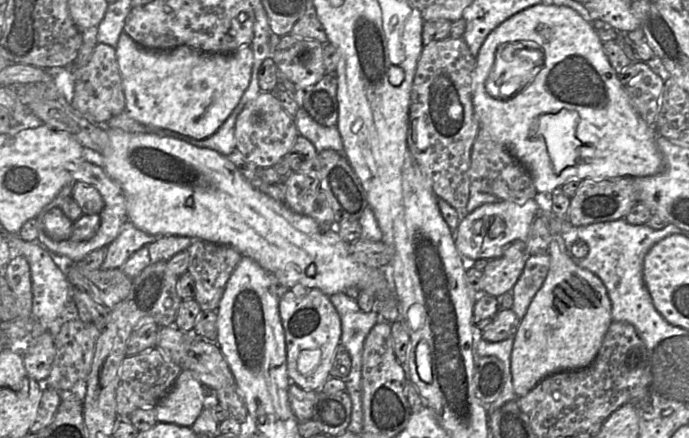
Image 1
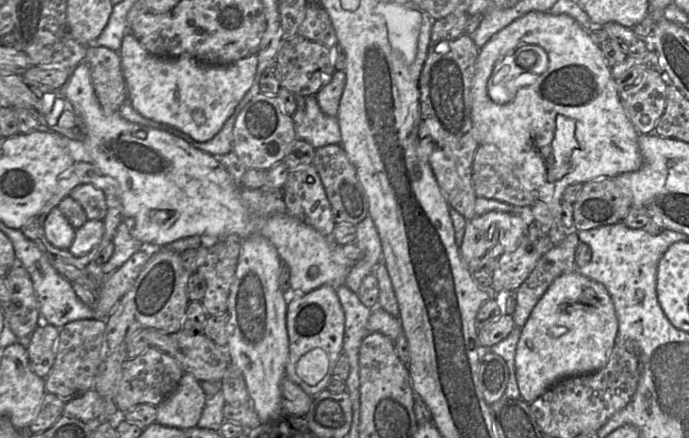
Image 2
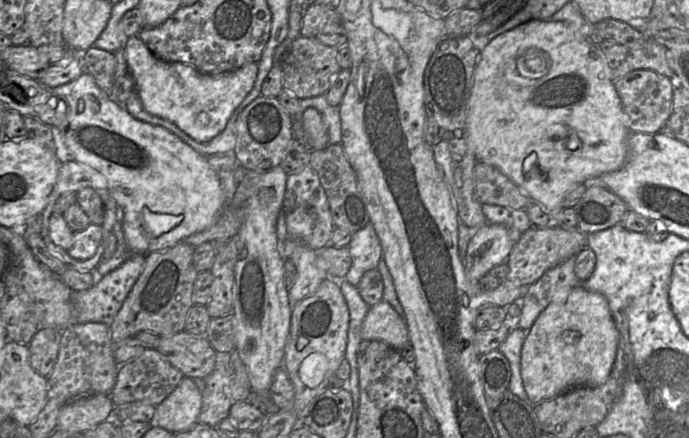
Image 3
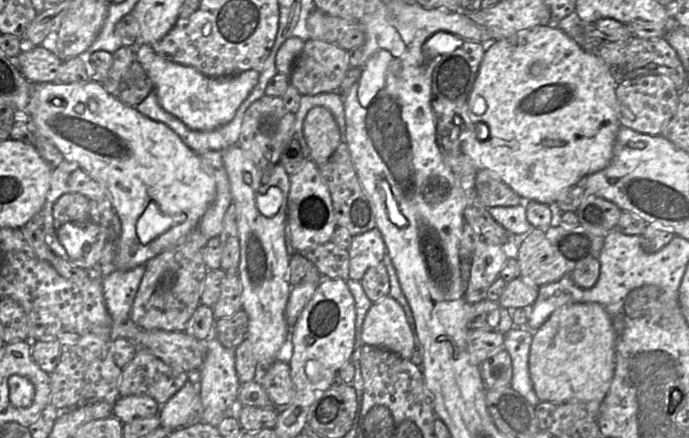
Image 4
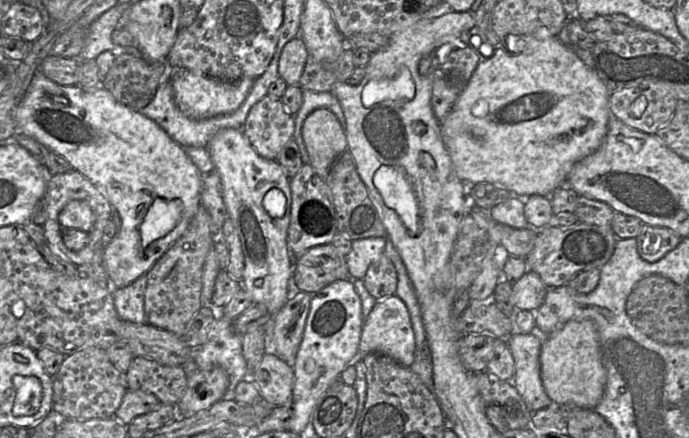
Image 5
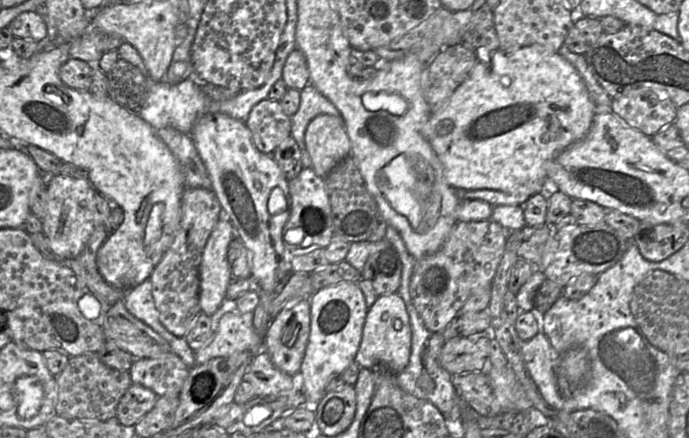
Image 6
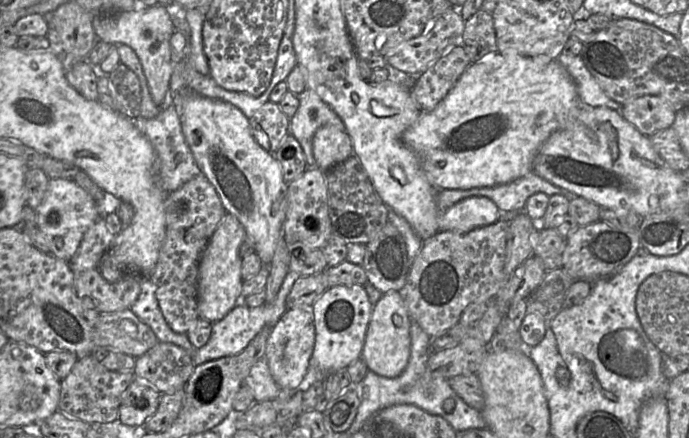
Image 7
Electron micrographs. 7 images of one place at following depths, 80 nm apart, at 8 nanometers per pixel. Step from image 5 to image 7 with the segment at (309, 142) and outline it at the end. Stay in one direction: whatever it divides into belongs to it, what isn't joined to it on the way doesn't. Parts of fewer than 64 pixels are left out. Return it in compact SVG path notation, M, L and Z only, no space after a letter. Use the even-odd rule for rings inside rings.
M333 125L317 129L312 142L313 155L317 167L327 171L353 155L353 144L346 130Z

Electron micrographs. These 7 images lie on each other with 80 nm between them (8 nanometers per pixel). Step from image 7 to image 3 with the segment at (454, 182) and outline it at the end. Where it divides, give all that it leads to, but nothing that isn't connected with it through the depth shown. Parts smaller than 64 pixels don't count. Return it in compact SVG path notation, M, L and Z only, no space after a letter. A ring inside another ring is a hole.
M531 20L523 23L492 39L480 52L474 72L472 89L468 97L466 125L468 130L468 144L476 159L498 168L512 182L520 187L531 201L540 203L550 216L549 227L562 226L563 199L565 194L574 185L592 183L603 174L618 170L626 163L628 156L628 138L631 133L627 125L627 118L621 99L615 87L611 68L602 51L596 48L590 41L587 42L583 38L577 37L574 27L569 22L552 20ZM531 47L544 51L550 58L550 68L540 78L522 76L517 68L517 58Z

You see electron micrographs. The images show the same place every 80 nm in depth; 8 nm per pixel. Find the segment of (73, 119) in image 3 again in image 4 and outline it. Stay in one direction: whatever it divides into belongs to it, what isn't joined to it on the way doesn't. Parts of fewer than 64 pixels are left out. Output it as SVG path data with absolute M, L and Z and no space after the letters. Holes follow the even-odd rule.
M88 81L78 83L40 82L33 84L33 93L25 112L34 123L38 132L58 148L64 160L77 163L106 191L111 199L115 214L121 222L121 234L118 238L117 251L114 259L116 269L129 270L139 265L145 265L151 258L182 242L187 235L198 226L201 218L215 199L216 185L214 179L203 168L199 154L190 149L175 132L165 124L146 117L135 107L120 102L108 93L101 83Z

